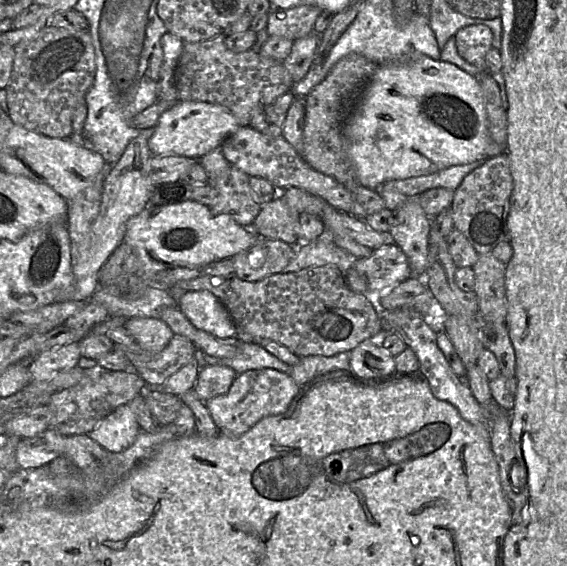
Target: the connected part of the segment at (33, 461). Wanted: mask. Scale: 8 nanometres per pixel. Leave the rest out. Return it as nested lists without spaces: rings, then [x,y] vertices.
[[[48,428],[32,438],[22,438],[16,448],[19,470],[38,468],[63,456],[66,436]]]

